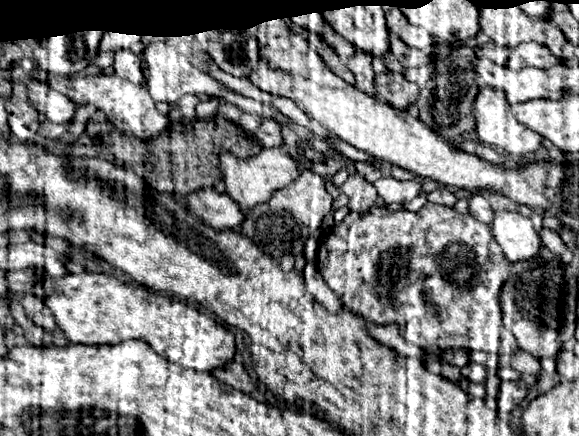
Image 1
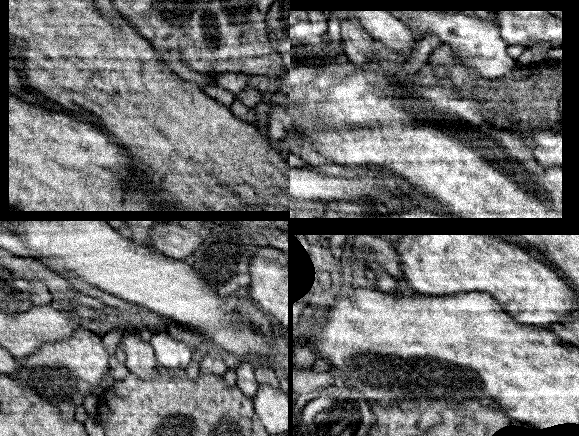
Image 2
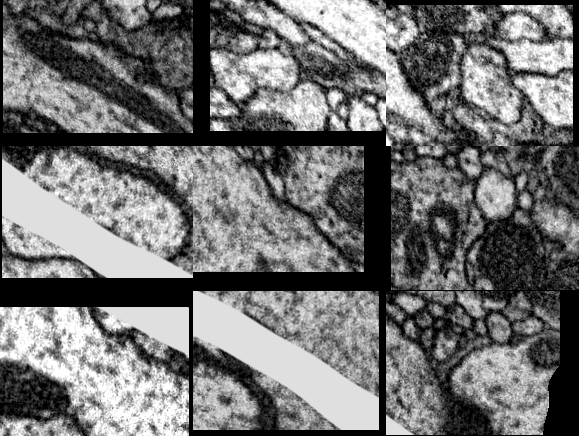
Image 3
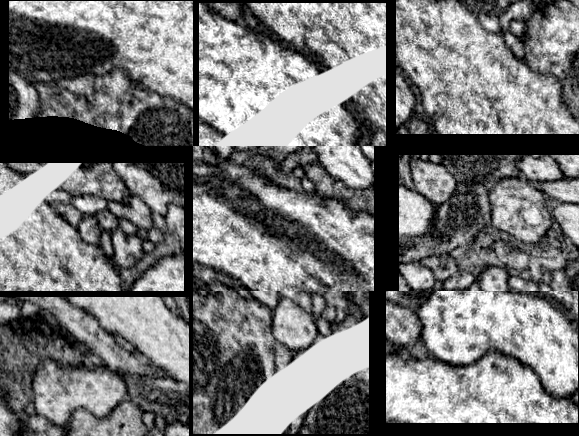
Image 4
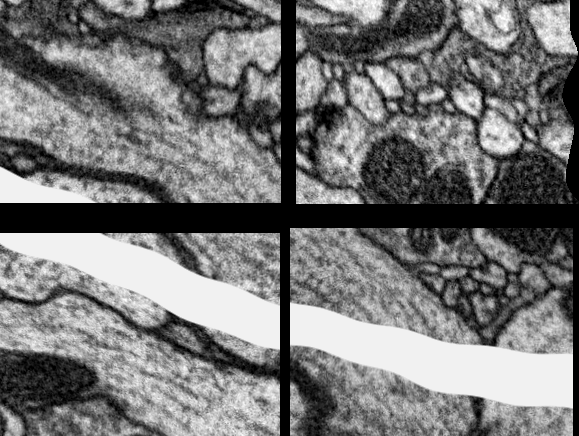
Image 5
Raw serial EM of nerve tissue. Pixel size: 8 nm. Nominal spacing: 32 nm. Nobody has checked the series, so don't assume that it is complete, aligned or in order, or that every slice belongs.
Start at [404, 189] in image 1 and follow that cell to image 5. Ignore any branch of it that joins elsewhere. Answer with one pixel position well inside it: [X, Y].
[389, 85]

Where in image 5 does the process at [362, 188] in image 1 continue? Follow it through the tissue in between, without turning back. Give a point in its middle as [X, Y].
[360, 91]

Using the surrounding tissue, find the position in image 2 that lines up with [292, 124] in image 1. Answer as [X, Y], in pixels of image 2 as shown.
[60, 282]

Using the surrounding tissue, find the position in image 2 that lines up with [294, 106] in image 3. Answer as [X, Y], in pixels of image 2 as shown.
[74, 356]

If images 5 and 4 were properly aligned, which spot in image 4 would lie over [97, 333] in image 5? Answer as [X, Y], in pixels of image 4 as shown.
[510, 404]

